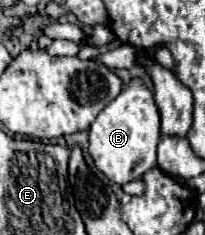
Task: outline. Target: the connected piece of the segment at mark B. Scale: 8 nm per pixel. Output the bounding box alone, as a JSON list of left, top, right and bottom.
[88,79,160,185]

